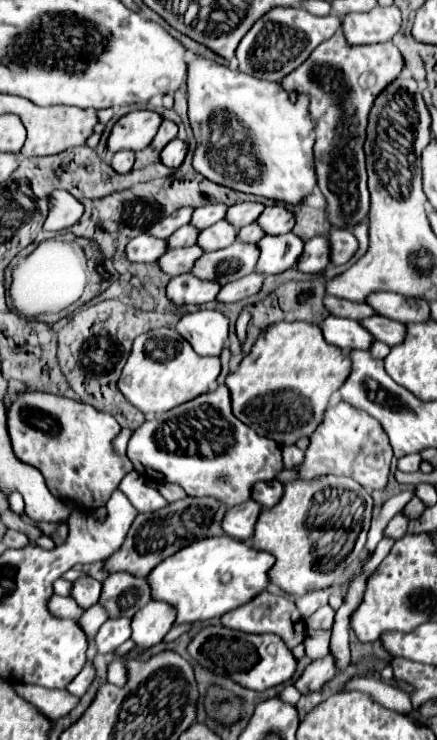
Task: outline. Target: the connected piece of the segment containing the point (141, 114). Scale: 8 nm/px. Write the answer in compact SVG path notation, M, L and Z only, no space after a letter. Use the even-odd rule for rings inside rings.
M138 110L122 116L108 138L108 150L144 150L150 146L156 130L160 128L162 116L152 110Z

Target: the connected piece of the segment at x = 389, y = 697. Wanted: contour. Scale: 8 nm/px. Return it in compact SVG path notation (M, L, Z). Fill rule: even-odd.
M358 678L352 680L346 690L364 690L382 706L399 713L408 713L413 709L410 697L403 691L374 678Z

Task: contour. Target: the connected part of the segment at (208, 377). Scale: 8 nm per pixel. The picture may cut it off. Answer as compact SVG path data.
M156 328L134 340L128 362L118 380L120 392L144 414L168 412L204 392L208 392L220 374L220 358L198 356L192 346L172 328Z

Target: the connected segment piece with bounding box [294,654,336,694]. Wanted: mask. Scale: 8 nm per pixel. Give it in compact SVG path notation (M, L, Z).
M328 654L328 656L322 658L322 660L314 660L314 662L304 670L304 674L294 682L294 686L300 690L300 694L312 694L312 692L322 690L322 686L324 686L334 674L336 674L334 658Z

